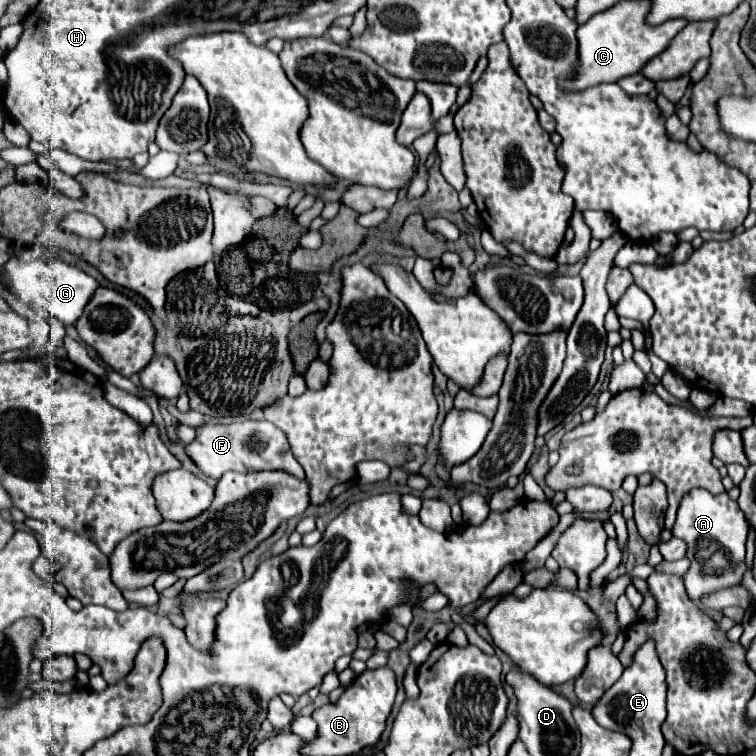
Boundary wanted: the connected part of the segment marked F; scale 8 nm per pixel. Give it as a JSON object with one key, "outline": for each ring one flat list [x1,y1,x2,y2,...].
{"outline":[[249,419,249,421,239,421,229,425,205,423,195,427,195,431,197,431,197,437,189,445,185,445,185,453,199,467,199,471,203,471,207,477,213,477,215,481,219,481,225,471,249,473,249,471,285,469,295,477,305,477,301,465,295,461,289,449,285,433,269,421]]}

